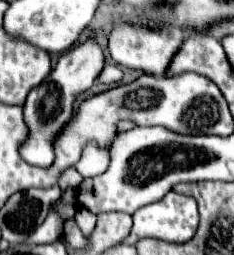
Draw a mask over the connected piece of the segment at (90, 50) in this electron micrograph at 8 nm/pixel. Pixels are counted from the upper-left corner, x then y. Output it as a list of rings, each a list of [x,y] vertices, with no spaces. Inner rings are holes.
[[[96,37],[90,41],[78,45],[76,49],[70,49],[64,53],[58,61],[58,65],[52,69],[52,73],[28,95],[24,103],[24,123],[28,125],[28,137],[24,143],[20,143],[20,157],[36,167],[52,167],[54,163],[54,149],[52,141],[56,141],[56,133],[64,129],[64,125],[72,119],[74,113],[74,99],[92,87],[98,73],[104,67],[104,53]]]

